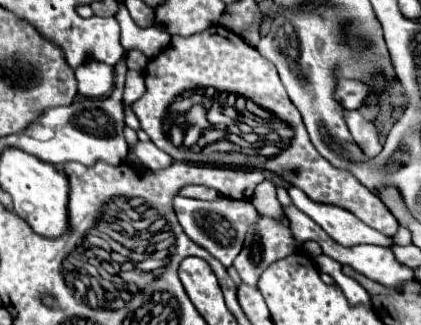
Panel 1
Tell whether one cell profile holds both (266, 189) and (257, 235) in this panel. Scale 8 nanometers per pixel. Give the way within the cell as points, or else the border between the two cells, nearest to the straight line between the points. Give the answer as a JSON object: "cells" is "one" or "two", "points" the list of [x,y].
{"cells":"two","points":[[260,214],[269,216],[271,217],[271,219],[278,220],[280,218],[283,218],[284,216]]}

